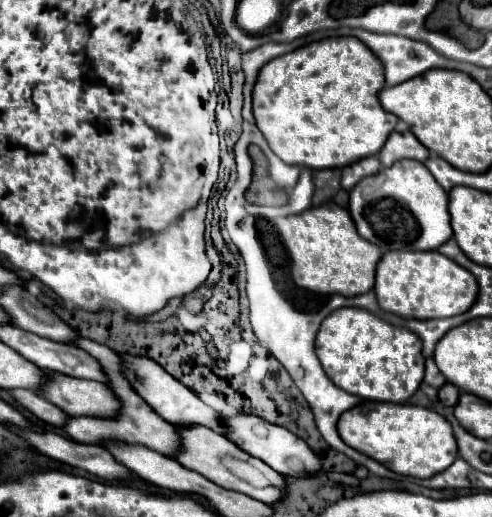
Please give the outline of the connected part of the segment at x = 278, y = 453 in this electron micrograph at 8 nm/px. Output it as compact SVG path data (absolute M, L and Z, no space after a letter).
M237 414L237 416L227 416L221 422L225 436L237 444L241 450L249 452L251 456L263 460L267 466L271 466L279 474L289 474L289 476L305 476L305 474L315 474L321 470L321 458L309 450L307 442L291 434L289 430L269 424L259 416L253 414Z

